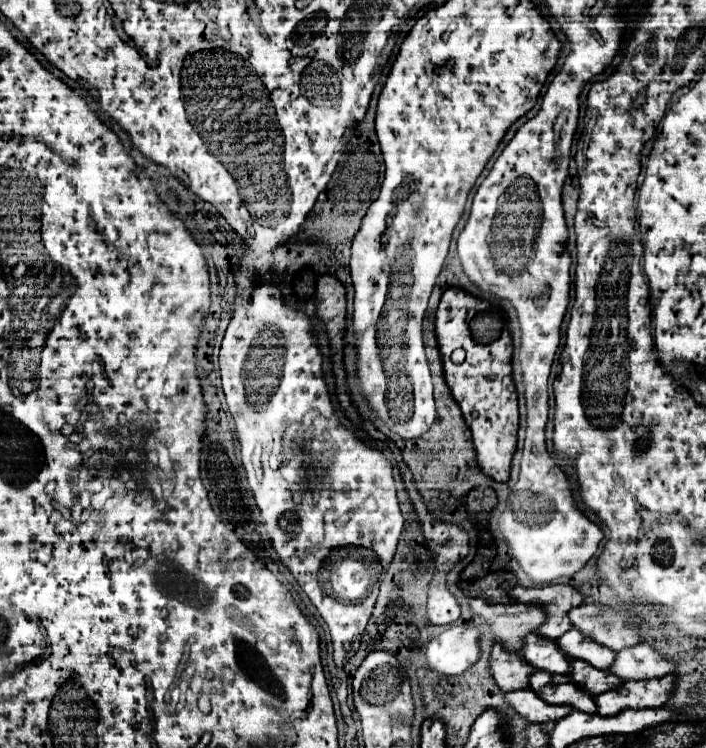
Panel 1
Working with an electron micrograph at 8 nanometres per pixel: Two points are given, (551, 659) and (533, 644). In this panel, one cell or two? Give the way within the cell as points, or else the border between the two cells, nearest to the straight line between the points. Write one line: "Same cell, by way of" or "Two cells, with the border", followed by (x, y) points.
Same cell, by way of (547, 662)

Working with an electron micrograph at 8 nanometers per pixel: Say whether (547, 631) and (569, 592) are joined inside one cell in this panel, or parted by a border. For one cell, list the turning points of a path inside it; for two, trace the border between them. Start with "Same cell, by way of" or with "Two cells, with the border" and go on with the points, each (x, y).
Same cell, by way of (559, 613)

